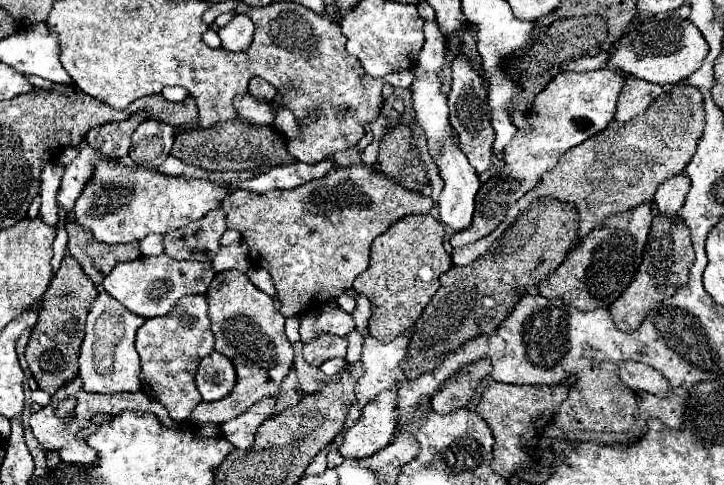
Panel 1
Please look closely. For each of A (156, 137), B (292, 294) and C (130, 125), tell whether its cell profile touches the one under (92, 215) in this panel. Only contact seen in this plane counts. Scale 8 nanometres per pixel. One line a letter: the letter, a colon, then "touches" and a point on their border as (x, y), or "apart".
A: touches (145, 166)
B: touches (225, 196)
C: touches (112, 158)

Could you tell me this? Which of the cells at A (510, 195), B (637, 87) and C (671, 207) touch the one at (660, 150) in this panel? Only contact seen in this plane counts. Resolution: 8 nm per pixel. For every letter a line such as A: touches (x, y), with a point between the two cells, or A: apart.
A: touches (535, 184)
B: touches (640, 115)
C: touches (663, 182)

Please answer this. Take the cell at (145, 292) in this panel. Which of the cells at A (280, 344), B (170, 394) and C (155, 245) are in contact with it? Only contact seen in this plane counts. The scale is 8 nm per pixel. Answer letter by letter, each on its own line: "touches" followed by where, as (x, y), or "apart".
A: touches (210, 283)
B: touches (174, 305)
C: touches (152, 255)

